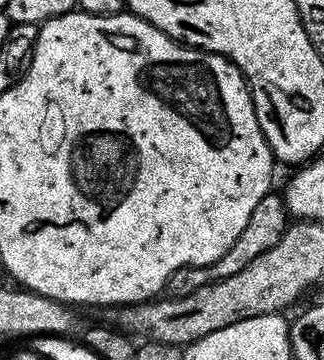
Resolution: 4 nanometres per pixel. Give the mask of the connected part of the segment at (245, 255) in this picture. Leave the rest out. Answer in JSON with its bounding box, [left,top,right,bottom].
[165,190,292,298]

